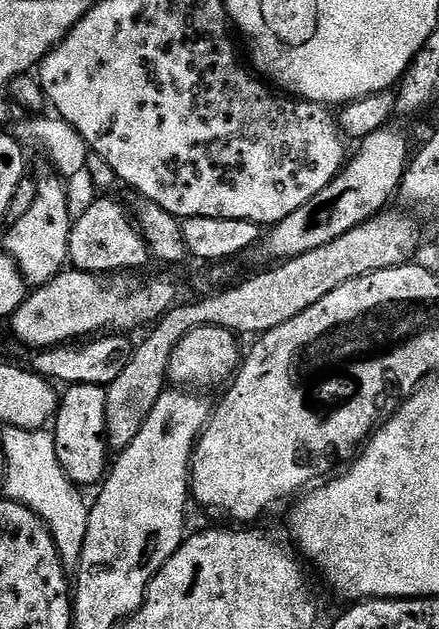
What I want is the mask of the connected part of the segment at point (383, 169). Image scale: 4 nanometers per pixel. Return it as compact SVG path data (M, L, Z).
M387 128L372 132L372 136L361 139L358 155L347 161L339 172L304 208L296 208L292 216L280 220L269 227L261 235L260 251L267 258L267 263L285 262L287 258L295 258L304 252L312 252L312 248L324 248L324 244L332 244L332 240L340 240L344 232L352 232L368 219L375 218L391 205L390 202L399 193L406 167L412 158L412 149L406 138L395 128Z

